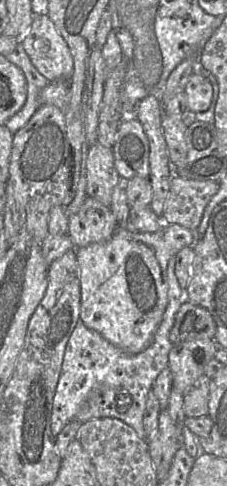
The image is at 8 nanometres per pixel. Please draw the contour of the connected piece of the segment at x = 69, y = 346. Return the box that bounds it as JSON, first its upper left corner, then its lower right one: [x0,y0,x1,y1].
[51,258,186,440]

